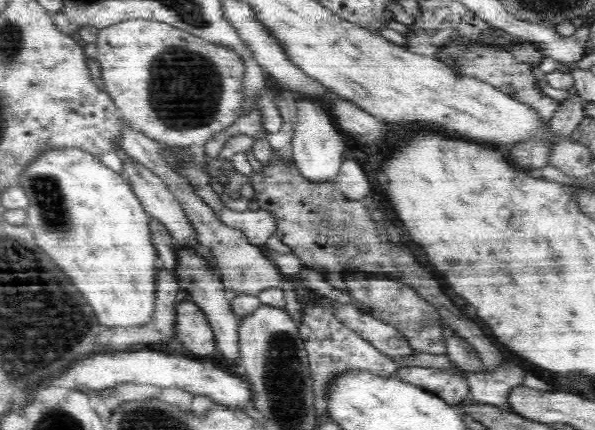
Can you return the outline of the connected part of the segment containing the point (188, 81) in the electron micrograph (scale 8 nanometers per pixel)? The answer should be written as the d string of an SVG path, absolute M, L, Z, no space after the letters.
M127 18L101 28L96 40L96 60L101 63L102 77L119 110L119 115L133 128L164 144L201 146L211 134L229 126L241 106L241 76L244 65L229 47L213 44L185 30L147 18Z

